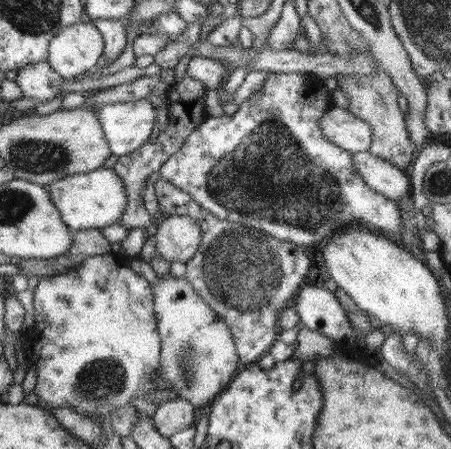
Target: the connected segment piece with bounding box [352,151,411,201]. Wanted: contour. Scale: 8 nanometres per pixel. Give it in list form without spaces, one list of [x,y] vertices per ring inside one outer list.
[[[370,151],[354,152],[352,157],[354,157],[356,173],[362,175],[362,179],[372,190],[393,201],[411,194],[411,180],[402,169],[382,160]]]

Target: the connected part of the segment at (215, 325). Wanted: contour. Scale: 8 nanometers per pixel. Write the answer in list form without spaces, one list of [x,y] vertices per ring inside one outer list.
[[[170,272],[158,278],[158,283],[153,285],[153,298],[161,342],[159,372],[172,384],[172,390],[178,391],[178,396],[192,401],[200,411],[201,406],[218,397],[241,369],[234,338],[224,321],[190,287],[188,280],[176,278]]]

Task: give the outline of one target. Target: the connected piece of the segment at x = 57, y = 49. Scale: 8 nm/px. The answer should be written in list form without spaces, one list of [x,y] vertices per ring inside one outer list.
[[[84,19],[76,24],[67,26],[64,30],[60,30],[60,34],[50,40],[47,61],[63,79],[73,80],[82,72],[87,72],[90,68],[94,68],[103,52],[104,41],[102,40],[102,33],[96,28],[96,25],[92,24],[92,20]]]

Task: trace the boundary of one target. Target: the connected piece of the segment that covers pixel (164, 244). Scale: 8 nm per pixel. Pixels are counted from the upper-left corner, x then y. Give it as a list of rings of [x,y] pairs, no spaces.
[[[166,216],[158,224],[155,240],[162,260],[186,264],[200,247],[202,230],[192,216]]]

